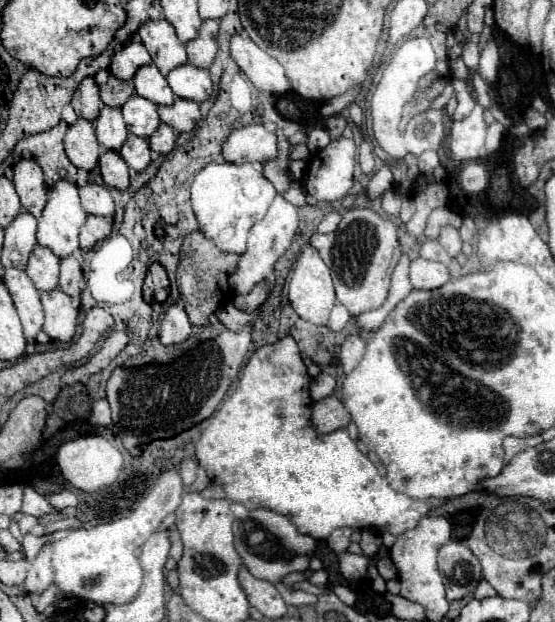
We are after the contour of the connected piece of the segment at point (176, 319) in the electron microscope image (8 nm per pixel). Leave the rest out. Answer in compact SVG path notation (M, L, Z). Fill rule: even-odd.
M173 304L167 308L165 318L161 322L159 330L159 340L163 346L173 349L175 346L181 346L180 352L186 351L190 346L184 344L191 336L191 322L183 310L183 304ZM187 347L187 349L185 349Z

